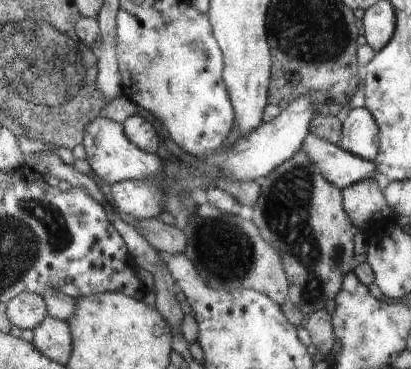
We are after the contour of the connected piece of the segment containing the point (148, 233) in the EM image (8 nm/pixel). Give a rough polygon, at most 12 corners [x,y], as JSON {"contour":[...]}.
{"contour":[[159,218],[132,220],[133,227],[166,254],[184,253],[181,225]]}

